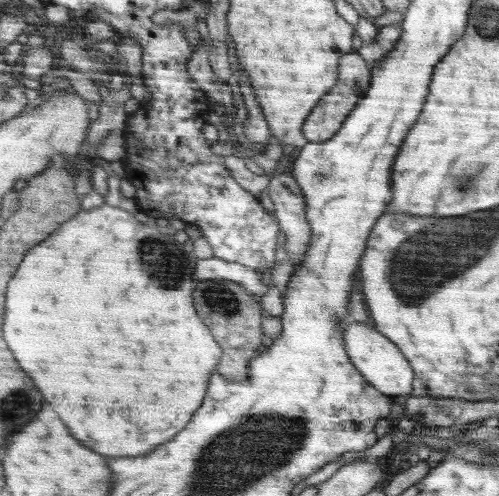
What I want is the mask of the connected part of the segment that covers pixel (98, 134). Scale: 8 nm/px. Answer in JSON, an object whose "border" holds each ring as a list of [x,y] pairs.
{"border":[[[126,80],[121,89],[110,89],[110,92],[101,90],[99,116],[90,124],[89,134],[86,135],[86,141],[91,148],[97,148],[109,130],[123,129],[125,126],[125,120],[129,114],[125,112],[124,104],[130,97],[129,85],[130,83]]]}

